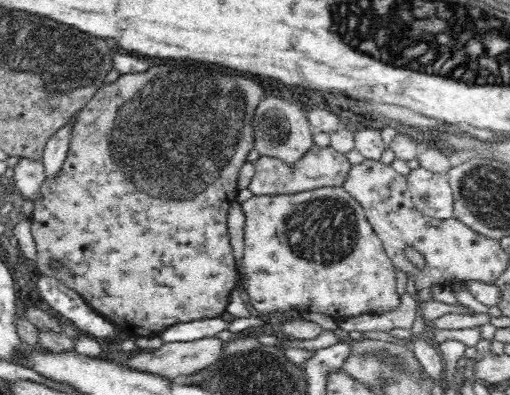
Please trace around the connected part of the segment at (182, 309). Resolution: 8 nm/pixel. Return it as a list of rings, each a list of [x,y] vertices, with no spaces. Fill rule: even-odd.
[[[177,60],[179,62],[179,68],[177,66],[169,66],[169,64],[163,64],[163,66],[151,66],[149,70],[145,72],[135,72],[122,74],[116,81],[107,85],[102,85],[101,88],[92,96],[91,101],[78,111],[76,115],[77,120],[73,124],[71,130],[71,140],[69,140],[69,148],[67,158],[63,162],[64,166],[61,173],[55,179],[47,179],[40,189],[42,192],[42,199],[33,200],[33,210],[31,212],[31,233],[37,246],[37,256],[33,265],[34,272],[44,274],[45,276],[52,276],[59,282],[62,282],[67,288],[73,289],[73,291],[79,293],[84,297],[84,301],[91,305],[102,317],[111,321],[119,330],[127,334],[129,337],[149,337],[155,336],[160,332],[163,332],[168,326],[173,326],[178,322],[191,322],[193,320],[203,320],[203,318],[219,318],[226,312],[226,306],[229,302],[229,295],[231,291],[236,287],[239,282],[239,266],[235,265],[234,253],[231,247],[229,233],[227,232],[227,218],[230,206],[236,203],[238,193],[238,177],[239,172],[244,163],[247,161],[248,153],[254,149],[254,127],[252,126],[253,116],[255,110],[261,102],[263,96],[263,88],[259,84],[253,86],[253,82],[249,82],[247,78],[241,78],[241,76],[235,76],[235,74],[227,74],[227,72],[221,72],[217,64],[203,64],[203,62],[191,62],[191,60]],[[51,260],[58,260],[61,262],[62,269],[51,269]]]

